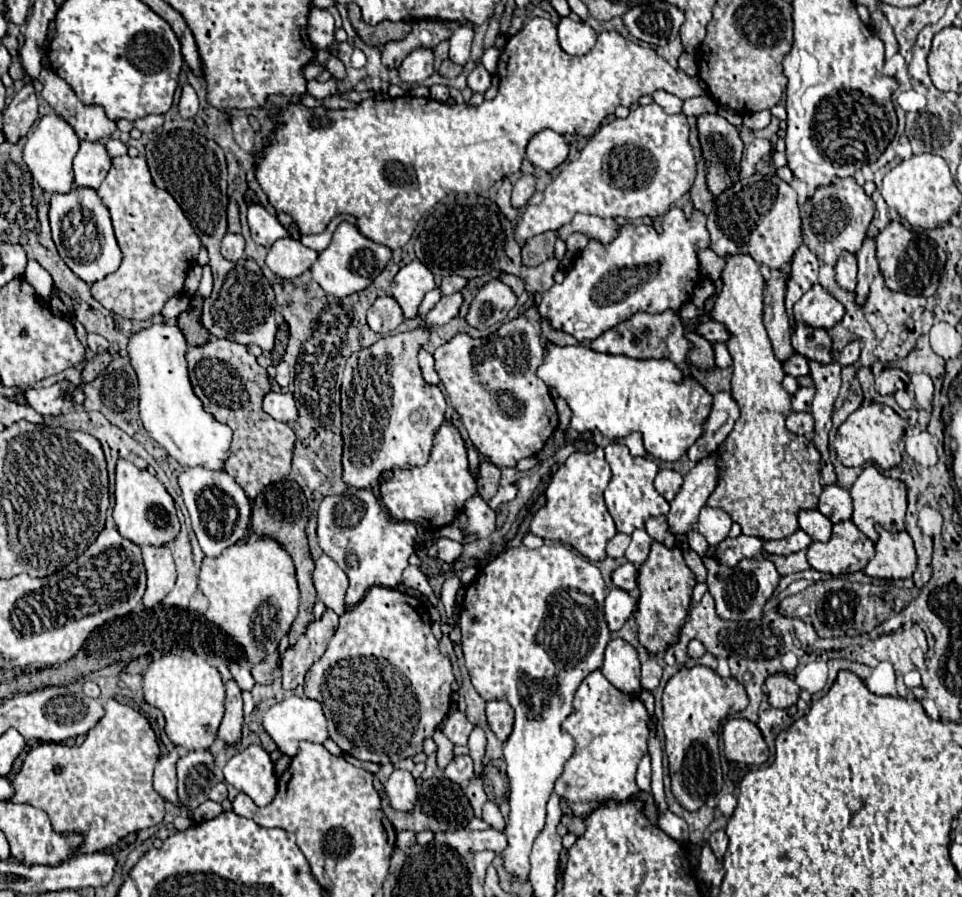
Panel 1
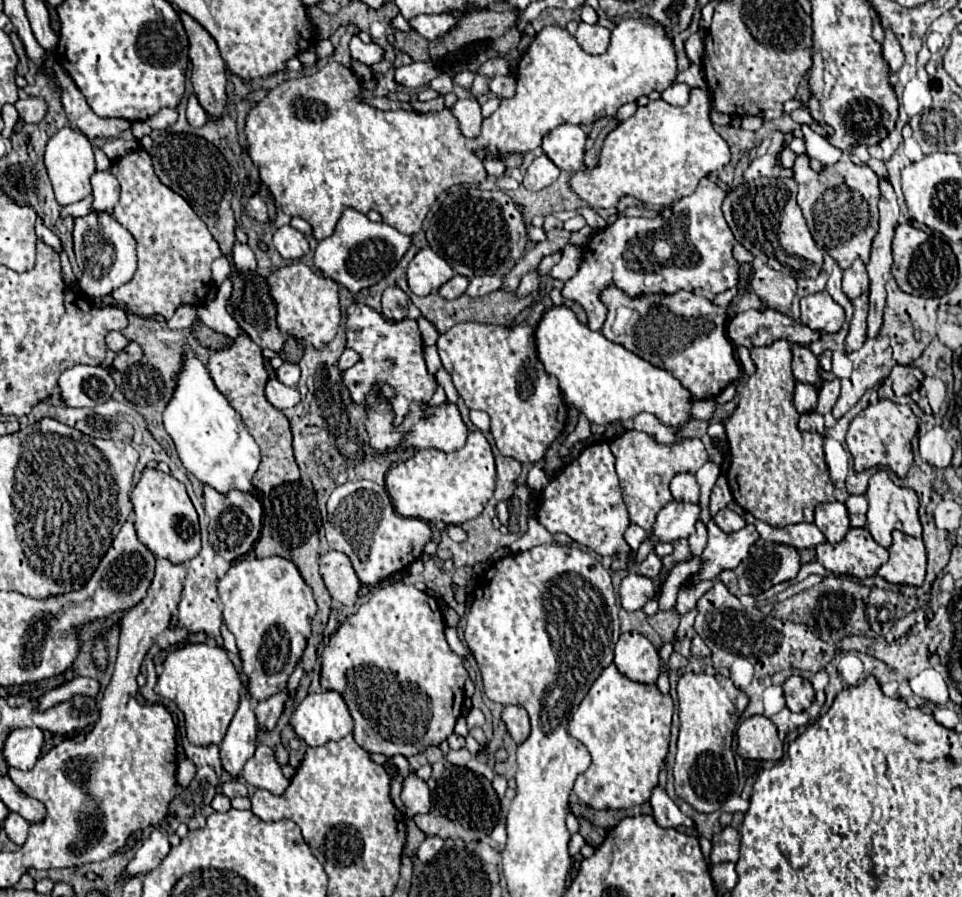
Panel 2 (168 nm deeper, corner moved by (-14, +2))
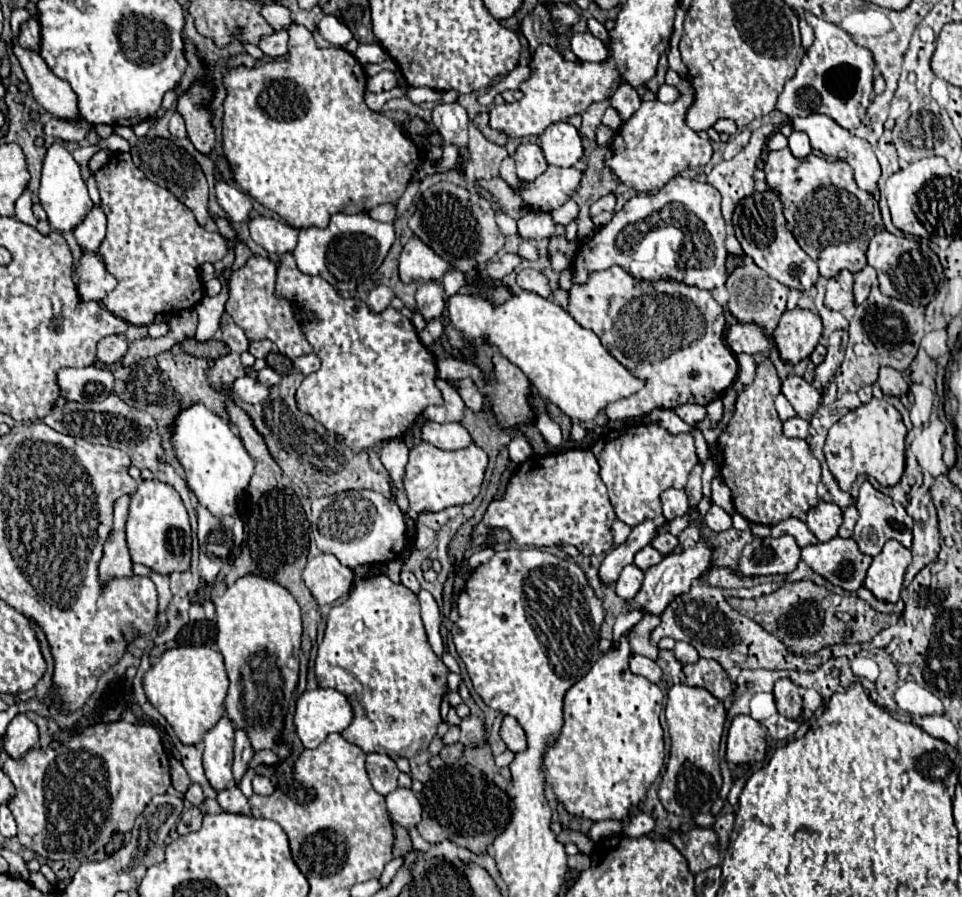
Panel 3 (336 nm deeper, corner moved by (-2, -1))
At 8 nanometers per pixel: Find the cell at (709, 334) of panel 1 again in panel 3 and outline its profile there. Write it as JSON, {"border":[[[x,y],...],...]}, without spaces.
{"border":[[[750,323],[732,325],[726,333],[726,343],[736,355],[738,353],[752,353],[754,355],[754,353],[766,351],[774,345],[772,341],[766,339],[766,335],[762,335],[762,331],[758,331],[758,327],[750,327]]]}

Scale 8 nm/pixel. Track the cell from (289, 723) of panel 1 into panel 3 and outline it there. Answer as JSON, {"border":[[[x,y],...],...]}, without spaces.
{"border":[[[336,689],[306,691],[296,701],[296,733],[304,747],[316,749],[330,733],[342,733],[352,723],[352,707]]]}

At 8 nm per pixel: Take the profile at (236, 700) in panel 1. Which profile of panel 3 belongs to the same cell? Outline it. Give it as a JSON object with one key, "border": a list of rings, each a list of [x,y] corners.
{"border":[[[222,717],[214,729],[204,735],[204,771],[214,791],[222,791],[234,783],[232,779],[232,749],[234,749],[234,727],[230,719]]]}

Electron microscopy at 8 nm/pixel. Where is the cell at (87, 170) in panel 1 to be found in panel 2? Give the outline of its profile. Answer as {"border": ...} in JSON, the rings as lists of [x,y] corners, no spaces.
{"border":[[[96,170],[90,178],[92,182],[92,210],[112,212],[118,202],[118,180],[112,170]]]}

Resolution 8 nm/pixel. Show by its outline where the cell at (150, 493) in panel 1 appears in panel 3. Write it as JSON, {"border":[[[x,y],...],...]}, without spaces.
{"border":[[[140,481],[130,501],[126,535],[134,563],[142,563],[160,575],[190,567],[190,523],[186,507],[174,487],[160,481]]]}

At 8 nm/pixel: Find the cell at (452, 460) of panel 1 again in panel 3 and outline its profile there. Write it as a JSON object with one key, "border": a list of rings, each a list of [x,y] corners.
{"border":[[[422,441],[420,445],[412,447],[404,477],[404,487],[410,501],[410,515],[416,519],[422,511],[442,511],[452,505],[472,503],[474,497],[480,493],[486,465],[488,457],[476,445],[470,445],[462,451],[444,451],[434,447],[432,443]]]}

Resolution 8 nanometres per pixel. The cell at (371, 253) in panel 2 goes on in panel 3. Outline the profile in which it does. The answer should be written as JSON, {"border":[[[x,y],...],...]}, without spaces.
{"border":[[[334,213],[330,217],[330,225],[324,229],[318,227],[300,229],[298,245],[294,249],[294,259],[302,273],[318,275],[344,293],[344,291],[354,291],[360,283],[370,279],[370,275],[384,261],[392,243],[394,243],[392,223],[374,221],[368,213],[356,213],[356,215]]]}

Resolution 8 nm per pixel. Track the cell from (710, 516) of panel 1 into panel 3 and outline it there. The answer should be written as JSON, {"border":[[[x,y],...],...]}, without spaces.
{"border":[[[712,505],[704,519],[706,519],[706,523],[708,523],[708,527],[710,527],[712,531],[726,531],[726,529],[732,527],[730,515],[728,515],[722,507],[718,507],[718,505]]]}

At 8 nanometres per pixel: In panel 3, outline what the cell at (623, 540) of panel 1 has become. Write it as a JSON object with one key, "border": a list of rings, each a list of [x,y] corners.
{"border":[[[616,519],[614,525],[612,525],[612,535],[614,535],[614,543],[620,545],[620,543],[626,541],[626,535],[630,535],[630,527],[624,521]]]}

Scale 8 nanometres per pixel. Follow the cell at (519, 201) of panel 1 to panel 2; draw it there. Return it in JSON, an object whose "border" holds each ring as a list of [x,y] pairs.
{"border":[[[542,154],[530,164],[524,176],[524,186],[528,190],[544,190],[558,178],[558,174],[560,174],[560,168],[556,168],[554,162],[546,154]]]}

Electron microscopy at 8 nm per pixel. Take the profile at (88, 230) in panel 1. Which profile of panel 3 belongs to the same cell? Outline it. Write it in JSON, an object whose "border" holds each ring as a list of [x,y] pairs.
{"border":[[[86,255],[80,263],[78,291],[86,301],[102,301],[116,287],[116,279],[102,267],[100,255]]]}

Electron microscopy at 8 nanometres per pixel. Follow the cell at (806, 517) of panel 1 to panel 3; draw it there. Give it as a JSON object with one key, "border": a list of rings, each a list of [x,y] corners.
{"border":[[[820,501],[808,511],[806,525],[818,541],[830,541],[832,537],[836,537],[838,527],[842,525],[842,509],[836,503]]]}

